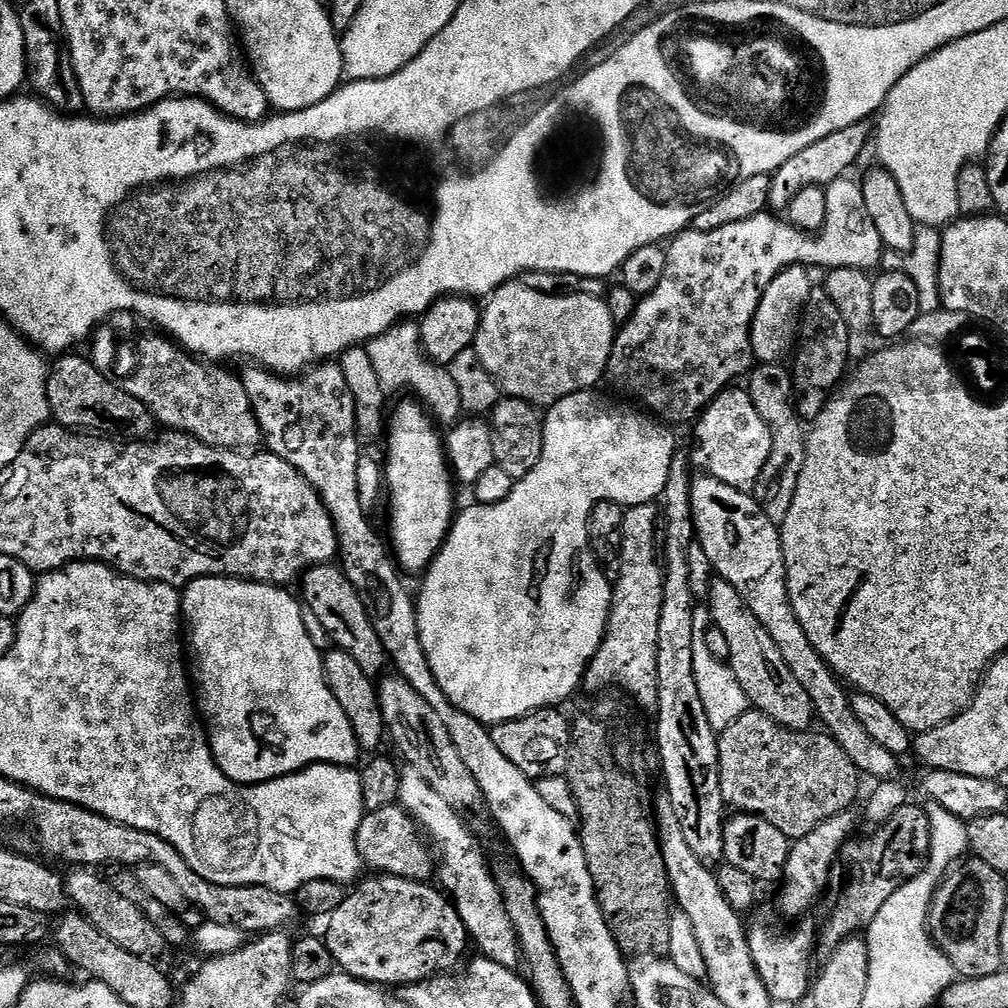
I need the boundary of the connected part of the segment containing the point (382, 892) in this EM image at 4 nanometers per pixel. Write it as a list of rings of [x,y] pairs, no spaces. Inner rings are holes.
[[[383,874],[369,877],[369,880],[361,879],[351,889],[353,892],[349,891],[341,905],[327,917],[328,929],[322,932],[322,939],[328,943],[330,954],[336,960],[336,968],[356,980],[363,980],[365,984],[377,986],[417,984],[432,976],[459,969],[465,959],[464,951],[470,948],[470,937],[456,912],[455,903],[439,887],[423,880]]]

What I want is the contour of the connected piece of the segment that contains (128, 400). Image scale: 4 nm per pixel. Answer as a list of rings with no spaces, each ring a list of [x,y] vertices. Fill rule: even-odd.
[[[64,354],[57,364],[51,365],[48,374],[48,410],[51,419],[63,428],[83,430],[88,434],[103,434],[124,442],[149,439],[154,432],[152,411],[138,402],[119,383],[108,380],[105,373],[96,369],[91,359],[76,354]]]

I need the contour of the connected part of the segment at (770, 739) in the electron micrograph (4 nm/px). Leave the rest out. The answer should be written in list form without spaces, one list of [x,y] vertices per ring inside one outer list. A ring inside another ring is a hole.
[[[753,708],[740,715],[717,737],[720,785],[725,805],[729,809],[736,808],[732,810],[740,814],[766,818],[766,822],[778,826],[778,830],[782,830],[792,842],[810,834],[810,830],[826,822],[826,818],[834,818],[834,814],[851,809],[860,792],[862,774],[832,736],[817,732],[791,731]]]

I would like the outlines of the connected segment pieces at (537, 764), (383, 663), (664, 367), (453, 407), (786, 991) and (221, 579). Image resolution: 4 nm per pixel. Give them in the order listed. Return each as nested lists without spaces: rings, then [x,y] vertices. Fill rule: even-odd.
[[[559,707],[539,708],[528,716],[517,720],[507,720],[501,724],[491,725],[490,731],[498,750],[510,758],[522,774],[526,774],[533,782],[547,776],[563,776],[568,771],[568,755],[572,741],[572,724],[560,713]]]
[[[332,562],[315,564],[300,577],[298,587],[303,605],[313,611],[315,617],[322,622],[323,629],[335,647],[350,654],[350,658],[354,658],[354,662],[358,662],[358,666],[362,666],[362,670],[366,670],[366,674],[370,677],[379,677],[385,671],[383,668],[389,667],[388,655],[382,642],[378,642],[378,634],[374,634],[374,626],[372,619],[368,617],[366,606],[358,590],[350,586],[350,578],[346,578],[343,568]]]
[[[841,178],[833,184],[827,185],[826,222],[822,226],[822,230],[815,234],[804,232],[802,229],[794,227],[793,224],[789,224],[787,219],[780,217],[779,220],[776,217],[779,215],[765,210],[758,213],[754,218],[746,218],[746,222],[730,222],[730,226],[721,226],[718,230],[710,230],[709,232],[685,230],[671,237],[669,244],[672,245],[667,245],[666,248],[666,271],[662,274],[662,282],[658,282],[655,290],[637,303],[634,318],[630,318],[630,322],[623,324],[616,333],[616,341],[612,344],[612,353],[608,359],[607,383],[612,383],[622,395],[633,396],[637,400],[637,402],[635,401],[637,405],[645,404],[645,406],[640,406],[643,406],[653,417],[659,418],[661,421],[669,420],[672,424],[684,424],[687,420],[689,422],[695,421],[718,393],[723,392],[733,382],[739,381],[736,380],[739,376],[740,379],[747,377],[748,373],[752,371],[754,367],[752,323],[756,317],[758,306],[762,302],[762,294],[766,294],[766,286],[770,286],[770,282],[774,282],[774,278],[778,278],[778,274],[782,274],[782,270],[797,266],[803,266],[809,270],[815,270],[815,268],[824,268],[823,270],[833,268],[872,270],[872,267],[875,269],[884,256],[886,249],[882,238],[878,238],[878,229],[874,227],[874,221],[870,218],[870,214],[866,214],[866,201],[862,199],[860,184],[848,179],[852,178]]]
[[[419,323],[395,324],[382,335],[369,340],[366,349],[385,393],[392,394],[409,388],[416,395],[413,397],[423,404],[441,425],[444,423],[444,426],[451,426],[461,419],[462,398],[458,398],[458,386],[454,386],[454,378],[450,378],[445,365],[434,364],[424,355],[424,348],[420,344]]]
[[[810,922],[800,923],[787,935],[776,934],[774,929],[764,924],[758,924],[748,930],[748,945],[755,968],[775,1003],[798,1001],[801,1003],[807,997],[812,981],[809,962],[817,942],[817,927]]]
[[[203,576],[192,580],[182,592],[182,620],[186,625],[186,648],[190,653],[190,676],[194,681],[194,692],[198,697],[198,712],[208,734],[208,745],[212,748],[212,756],[217,766],[235,784],[265,784],[267,780],[277,780],[280,776],[288,776],[291,772],[303,772],[312,764],[355,765],[356,755],[362,749],[356,743],[356,735],[350,726],[350,718],[346,718],[342,706],[338,706],[338,698],[330,690],[324,673],[322,652],[314,648],[310,635],[303,622],[301,601],[288,593],[289,589],[274,584],[256,584],[253,580],[237,580],[230,576]]]

